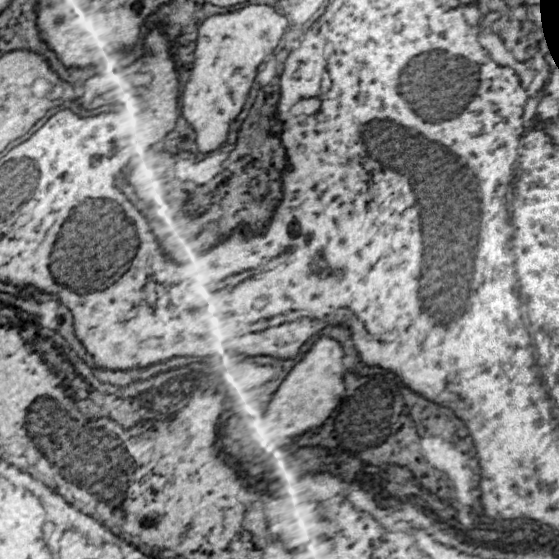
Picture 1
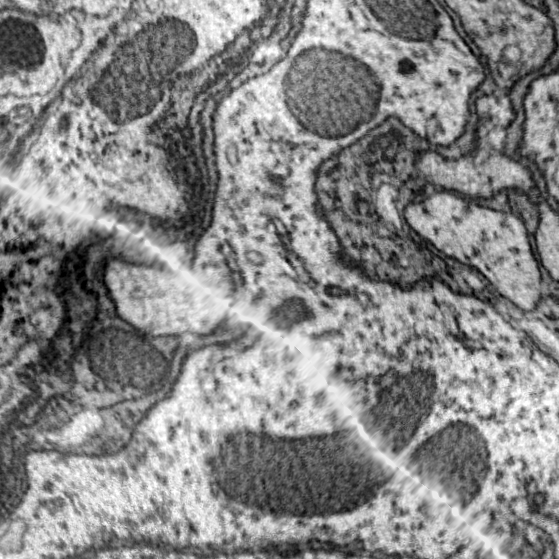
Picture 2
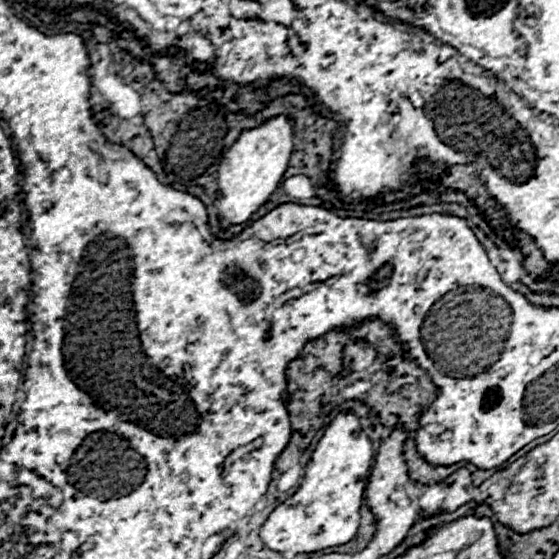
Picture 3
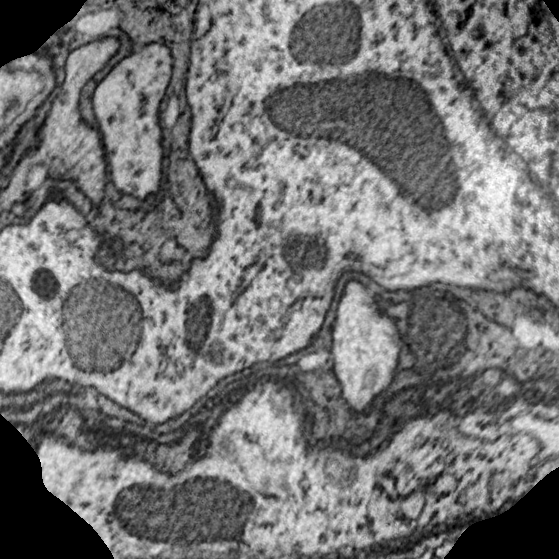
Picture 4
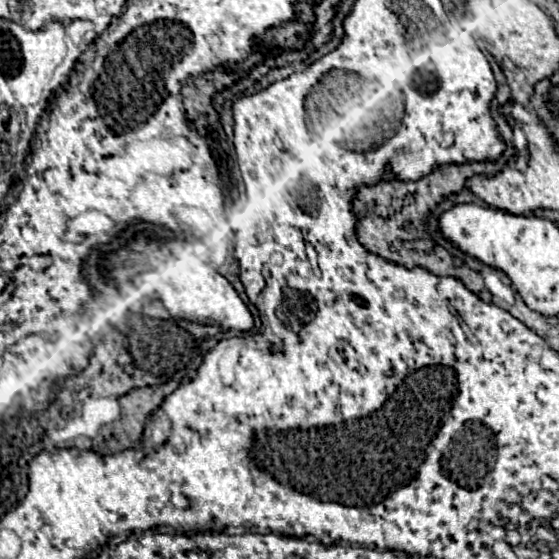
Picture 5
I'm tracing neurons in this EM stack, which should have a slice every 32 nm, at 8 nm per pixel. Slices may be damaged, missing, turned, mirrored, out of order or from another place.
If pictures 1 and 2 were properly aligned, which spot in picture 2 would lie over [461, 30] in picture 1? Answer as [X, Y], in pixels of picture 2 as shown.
[503, 494]

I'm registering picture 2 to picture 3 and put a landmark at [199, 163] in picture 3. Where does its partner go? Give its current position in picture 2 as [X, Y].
[152, 356]

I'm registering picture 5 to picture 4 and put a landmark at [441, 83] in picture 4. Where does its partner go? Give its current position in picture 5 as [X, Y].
[351, 524]

